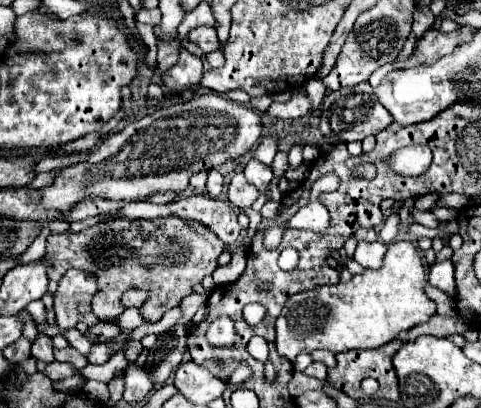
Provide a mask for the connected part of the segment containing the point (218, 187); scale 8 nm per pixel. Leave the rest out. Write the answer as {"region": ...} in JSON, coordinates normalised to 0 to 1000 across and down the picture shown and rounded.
{"region":[[[437,417],[432,422],[432,446],[428,446],[428,466],[437,475],[437,485],[449,485],[466,461],[466,436],[453,417]]]}

